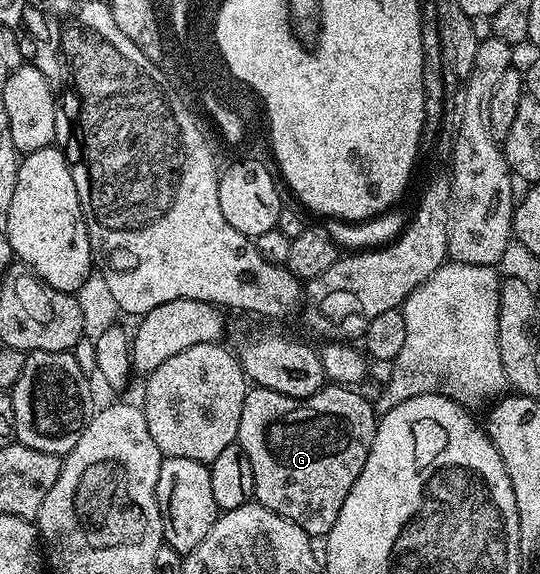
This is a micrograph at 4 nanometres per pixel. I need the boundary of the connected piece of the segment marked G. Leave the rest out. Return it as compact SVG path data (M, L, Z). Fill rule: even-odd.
M338 383L328 384L308 397L290 397L277 391L248 388L245 407L241 407L241 427L237 444L245 451L253 471L254 500L269 511L297 523L312 539L326 538L341 515L341 503L349 495L349 487L357 483L369 447L373 443L377 414L372 402L362 398L354 388Z

